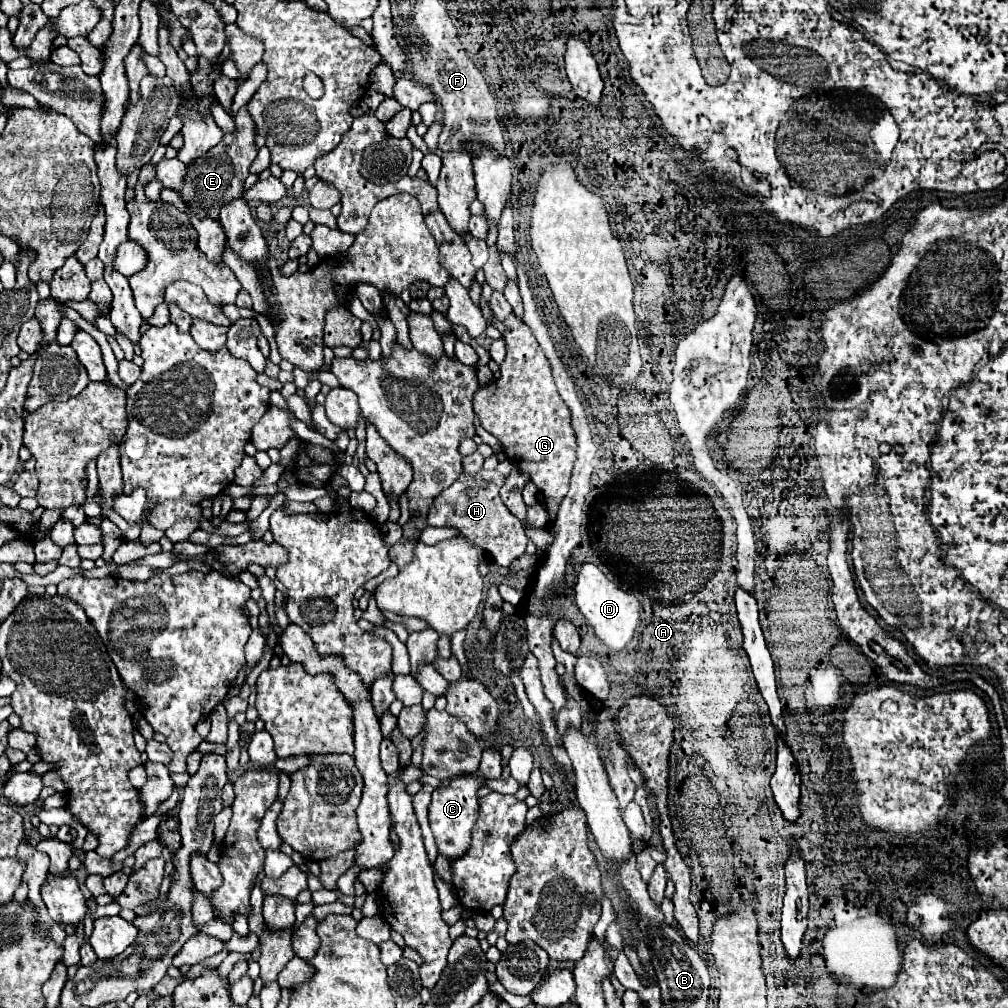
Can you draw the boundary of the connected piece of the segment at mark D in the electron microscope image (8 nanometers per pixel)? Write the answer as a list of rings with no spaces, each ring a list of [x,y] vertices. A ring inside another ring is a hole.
[[[583,563],[577,573],[575,601],[579,611],[585,615],[587,623],[595,629],[595,635],[613,651],[627,647],[633,639],[639,623],[639,599],[623,591],[615,581],[611,581],[595,563]]]

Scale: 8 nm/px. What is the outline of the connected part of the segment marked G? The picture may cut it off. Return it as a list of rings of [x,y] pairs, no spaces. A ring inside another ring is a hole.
[[[515,315],[505,319],[507,357],[501,363],[501,377],[477,389],[473,409],[491,435],[501,441],[501,447],[512,463],[530,475],[530,480],[545,495],[549,519],[555,521],[559,499],[567,495],[567,481],[575,463],[575,431],[571,427],[571,411],[559,397],[551,367],[543,355],[531,329]]]

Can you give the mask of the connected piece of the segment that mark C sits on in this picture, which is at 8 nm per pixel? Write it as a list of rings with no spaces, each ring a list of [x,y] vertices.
[[[457,777],[451,779],[447,787],[435,789],[431,795],[431,805],[429,805],[429,823],[431,831],[435,835],[437,851],[439,855],[447,859],[459,859],[465,855],[471,843],[471,829],[473,823],[477,821],[477,789],[481,787],[485,779],[473,779],[473,777]]]

